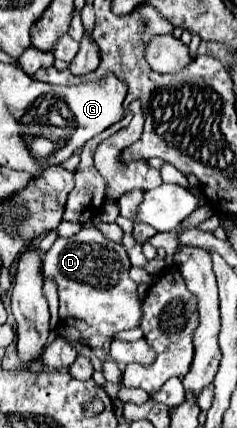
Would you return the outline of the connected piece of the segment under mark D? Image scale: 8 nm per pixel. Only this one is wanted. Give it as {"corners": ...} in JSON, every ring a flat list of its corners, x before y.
{"corners":[[83,226,71,238,57,238,43,258,43,274,53,280,59,290,59,320,77,328,83,344,89,348,101,348,105,342,115,340,123,330,137,328,143,318,143,302,137,294,137,284,129,276,131,262,125,248,119,242,107,240,97,226]]}

